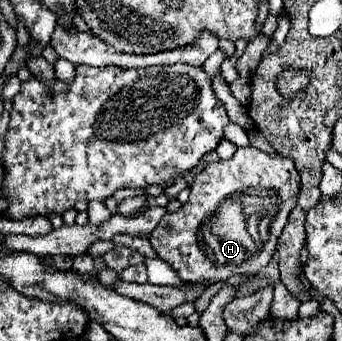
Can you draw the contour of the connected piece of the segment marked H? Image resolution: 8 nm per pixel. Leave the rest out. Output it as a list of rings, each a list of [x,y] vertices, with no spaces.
[[[241,147],[231,159],[209,163],[189,187],[191,195],[177,213],[165,213],[151,233],[151,245],[157,255],[167,261],[175,273],[187,283],[213,285],[233,275],[253,275],[261,271],[273,257],[277,239],[293,211],[299,195],[299,173],[293,161],[281,153],[269,155],[255,147]]]

